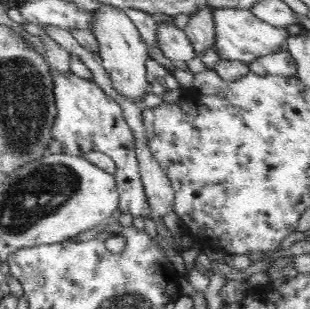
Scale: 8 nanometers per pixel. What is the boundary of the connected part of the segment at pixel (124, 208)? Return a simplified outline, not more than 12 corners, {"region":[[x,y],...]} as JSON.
{"region":[[53,71],[52,135],[116,162],[118,210],[151,217],[134,133],[93,80]]}

